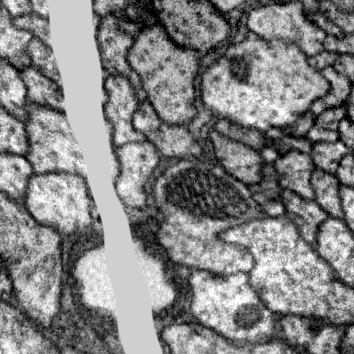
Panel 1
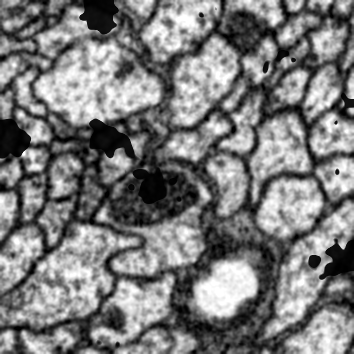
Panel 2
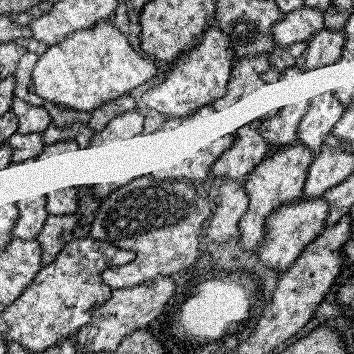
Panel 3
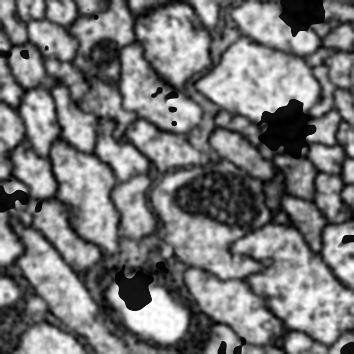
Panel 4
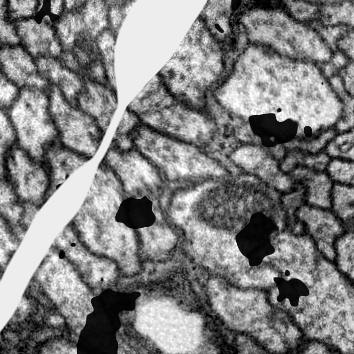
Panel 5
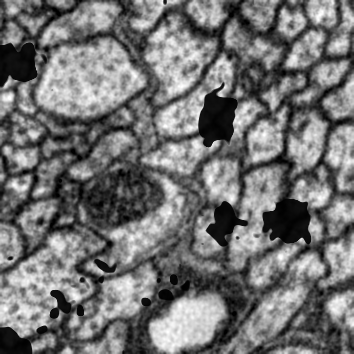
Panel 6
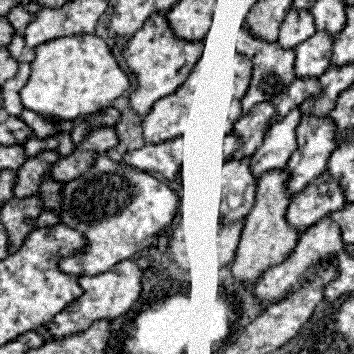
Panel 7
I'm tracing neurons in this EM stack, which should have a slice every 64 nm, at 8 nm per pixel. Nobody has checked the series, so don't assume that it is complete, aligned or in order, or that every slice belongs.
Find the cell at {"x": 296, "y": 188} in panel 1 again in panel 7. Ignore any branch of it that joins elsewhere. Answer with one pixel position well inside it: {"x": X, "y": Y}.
{"x": 30, "y": 178}

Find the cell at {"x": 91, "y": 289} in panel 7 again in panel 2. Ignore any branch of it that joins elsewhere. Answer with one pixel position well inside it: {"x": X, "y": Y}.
{"x": 137, "y": 305}

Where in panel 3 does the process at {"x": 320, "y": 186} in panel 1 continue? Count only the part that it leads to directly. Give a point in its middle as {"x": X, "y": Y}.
{"x": 33, "y": 208}

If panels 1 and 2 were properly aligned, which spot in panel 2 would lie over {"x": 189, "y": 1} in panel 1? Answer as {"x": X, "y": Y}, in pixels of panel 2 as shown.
{"x": 180, "y": 6}

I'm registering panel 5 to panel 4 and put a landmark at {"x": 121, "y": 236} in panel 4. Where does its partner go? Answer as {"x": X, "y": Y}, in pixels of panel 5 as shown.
{"x": 138, "y": 249}

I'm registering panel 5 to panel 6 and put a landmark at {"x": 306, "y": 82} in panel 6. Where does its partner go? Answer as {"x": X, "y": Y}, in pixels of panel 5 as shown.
{"x": 37, "y": 75}

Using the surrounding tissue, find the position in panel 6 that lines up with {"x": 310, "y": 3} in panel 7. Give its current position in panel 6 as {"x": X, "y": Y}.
{"x": 302, "y": 3}

